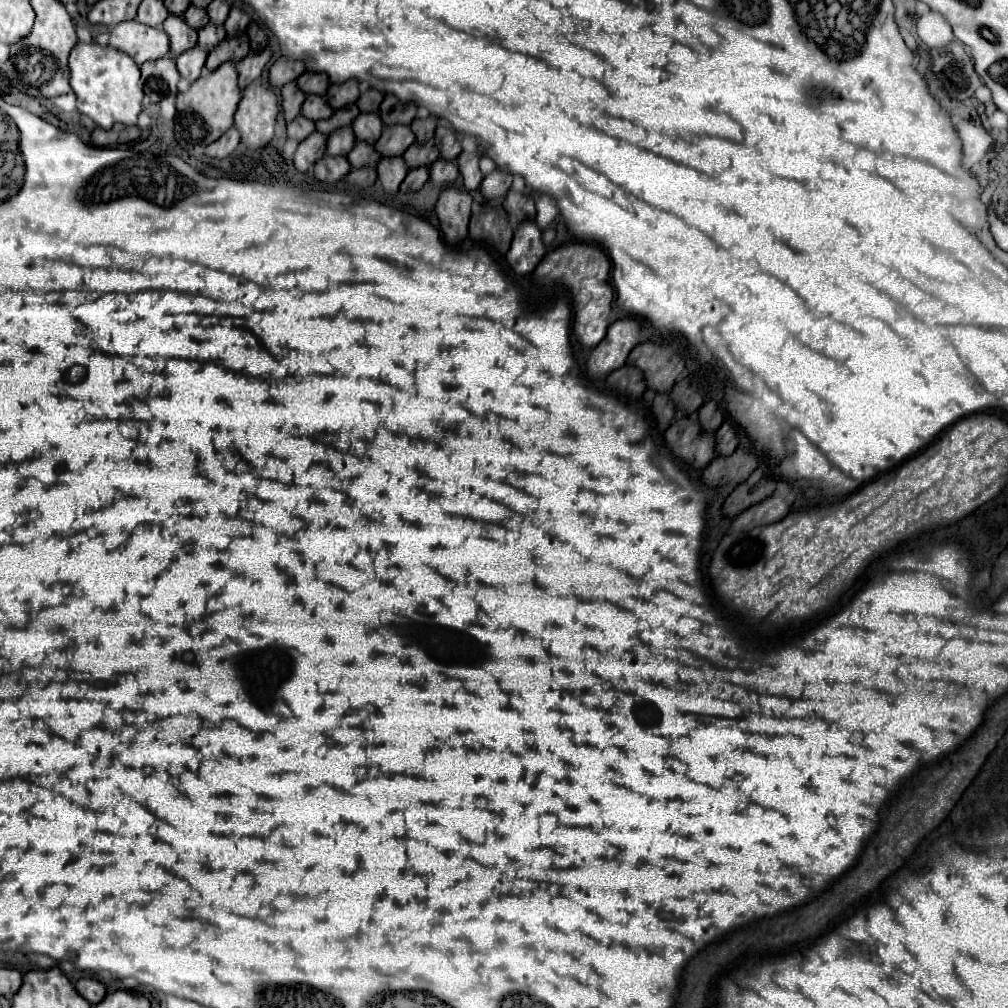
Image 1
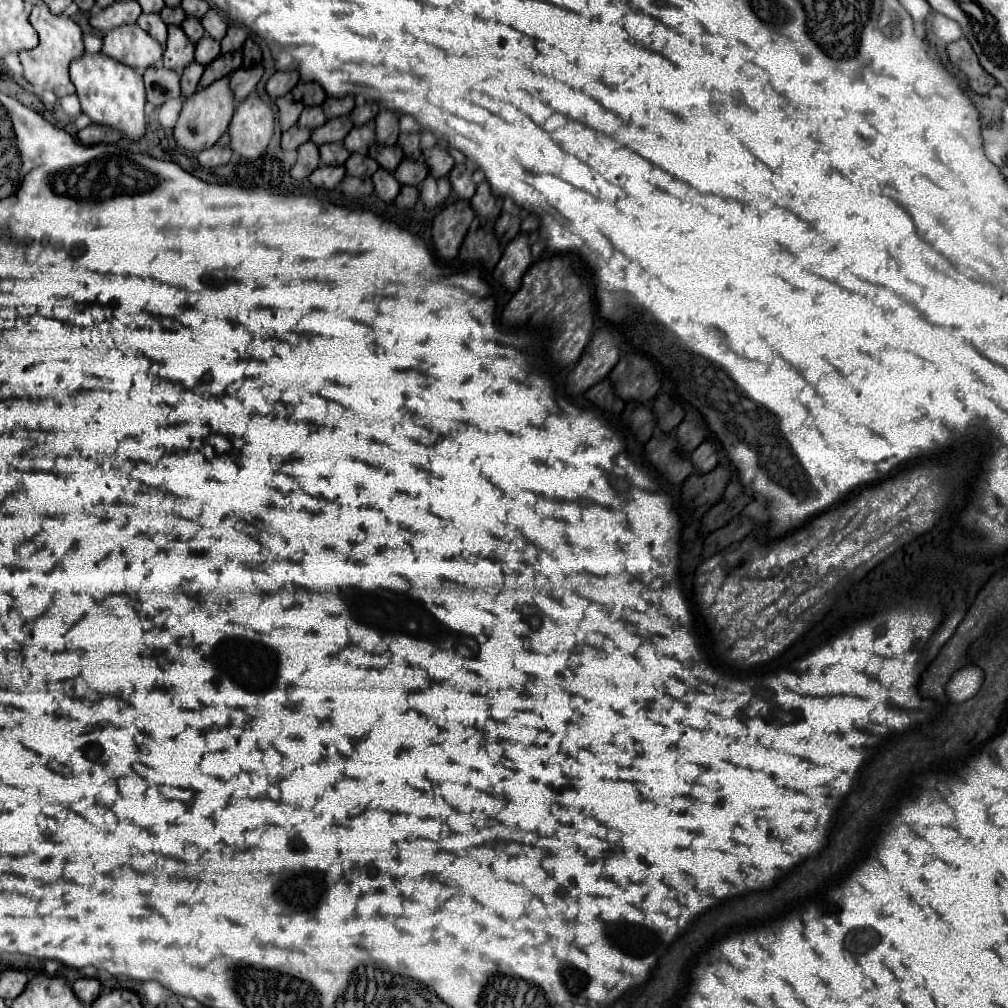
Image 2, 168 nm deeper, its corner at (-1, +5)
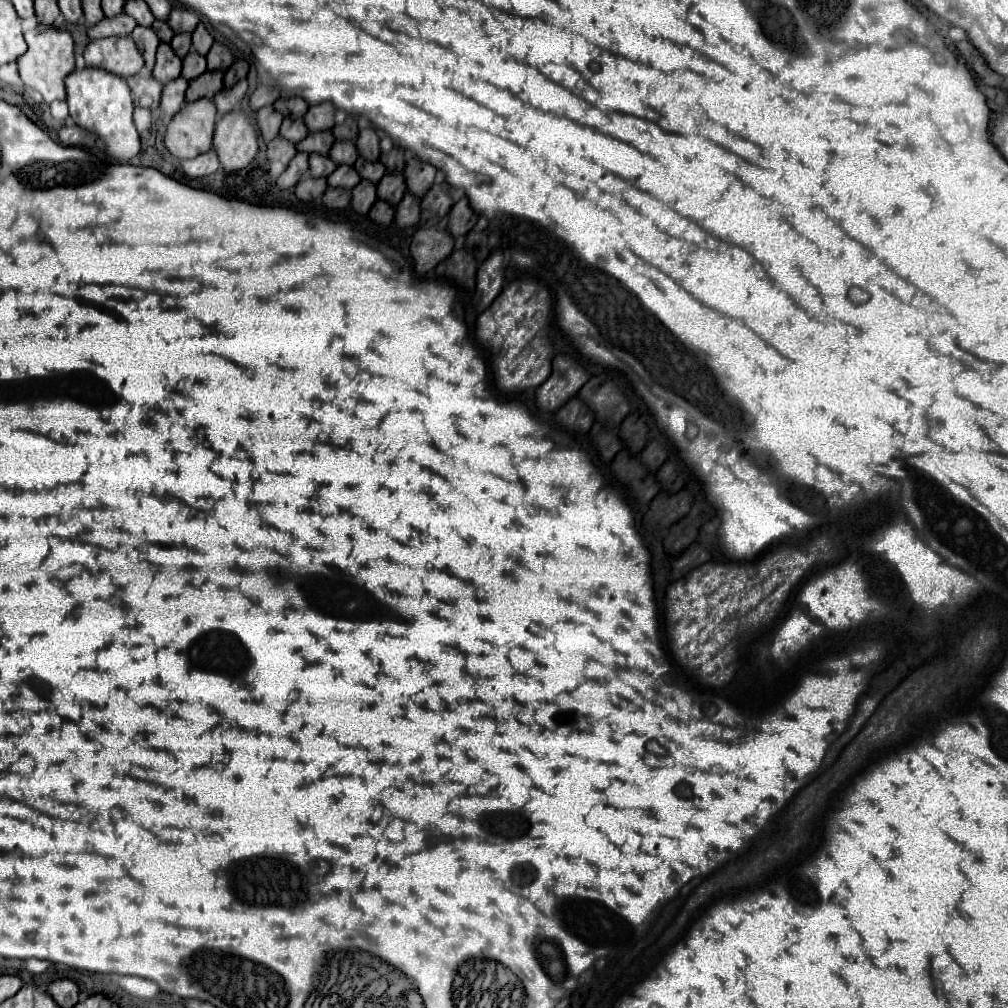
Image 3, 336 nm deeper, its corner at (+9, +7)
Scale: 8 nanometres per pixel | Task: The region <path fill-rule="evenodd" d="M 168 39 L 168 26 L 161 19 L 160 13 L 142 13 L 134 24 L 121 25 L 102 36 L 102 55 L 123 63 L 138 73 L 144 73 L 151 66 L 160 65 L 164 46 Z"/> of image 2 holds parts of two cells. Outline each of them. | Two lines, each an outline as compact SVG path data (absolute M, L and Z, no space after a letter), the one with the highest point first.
M142 13L136 23L140 29L146 30L158 43L166 46L168 26L161 19L160 13Z
M134 23L104 33L100 52L135 72L144 73L148 67L160 65L164 46Z

